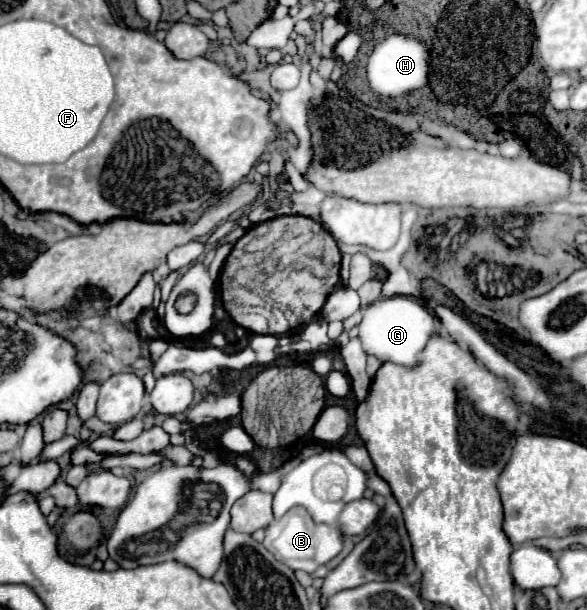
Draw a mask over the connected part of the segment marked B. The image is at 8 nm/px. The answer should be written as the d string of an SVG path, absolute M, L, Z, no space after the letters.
M300 506L288 510L280 520L274 520L266 528L266 538L264 538L266 550L272 552L276 560L284 562L292 570L306 570L306 572L314 572L318 566L338 556L342 550L342 544L344 542L342 542L342 534L338 528L312 522L312 518Z

